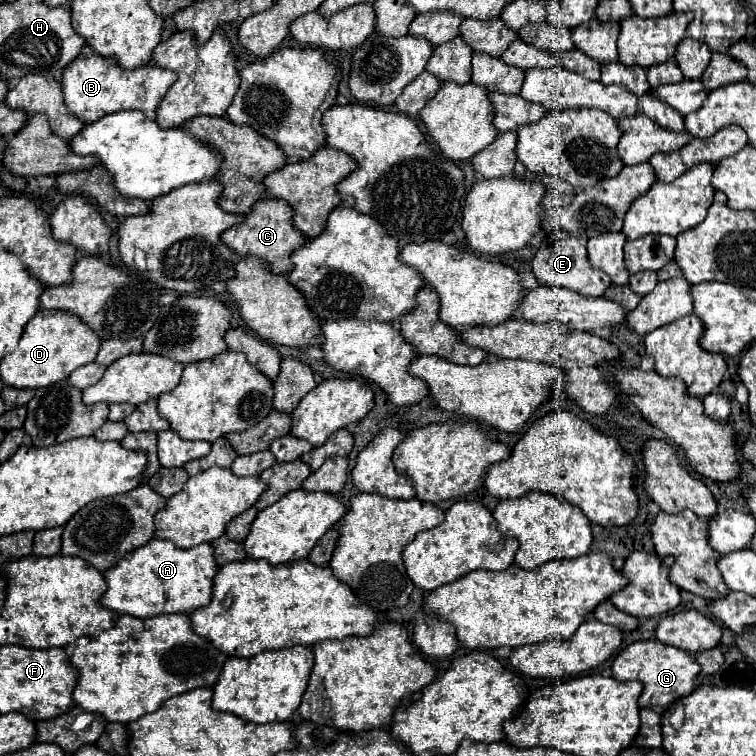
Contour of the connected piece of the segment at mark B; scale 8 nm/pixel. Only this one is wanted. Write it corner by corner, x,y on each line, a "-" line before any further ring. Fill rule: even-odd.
98,54
78,56
74,58
62,72
62,94
70,114
78,116
84,124
94,122
110,112
120,110
154,110
158,100
166,94
166,88
174,84
174,72
166,68
158,68
154,64
146,64
134,70
122,70
114,64
114,60
104,60

